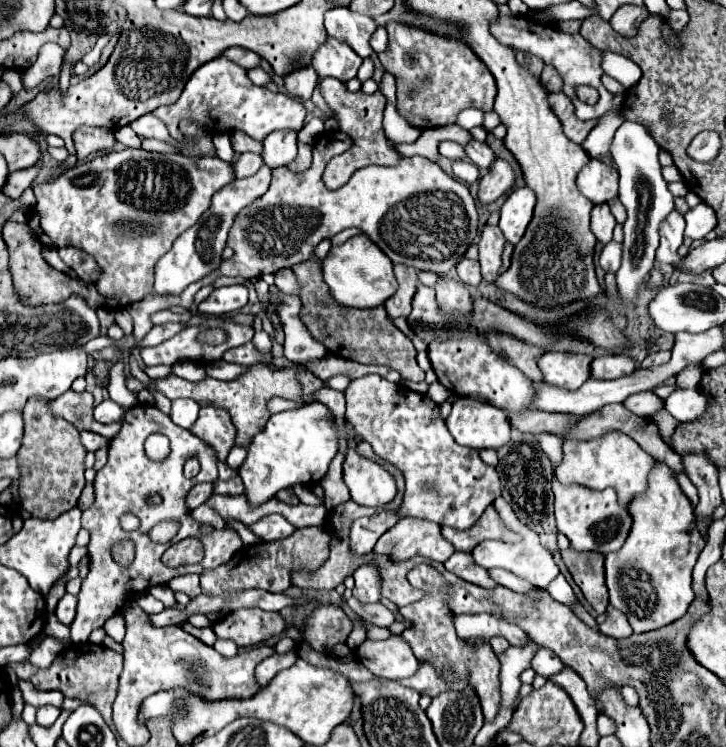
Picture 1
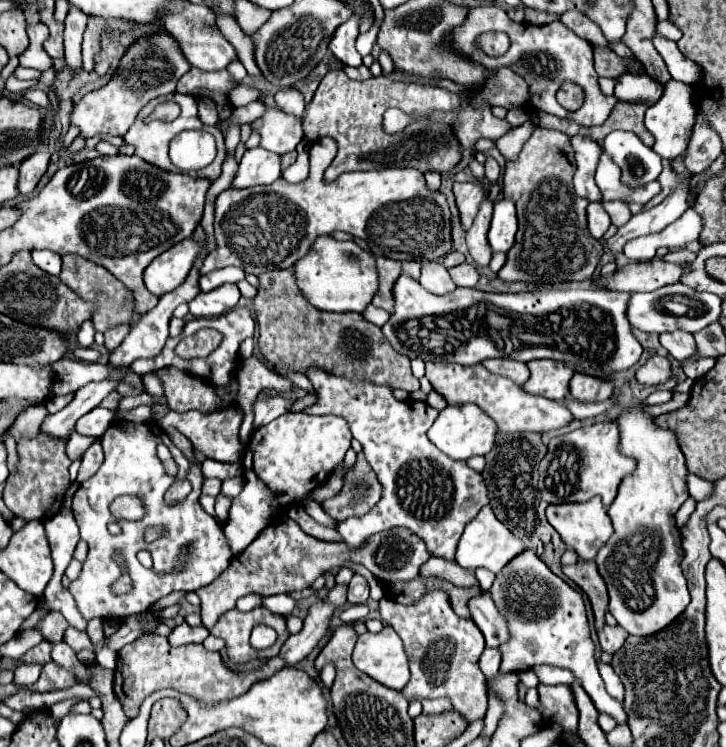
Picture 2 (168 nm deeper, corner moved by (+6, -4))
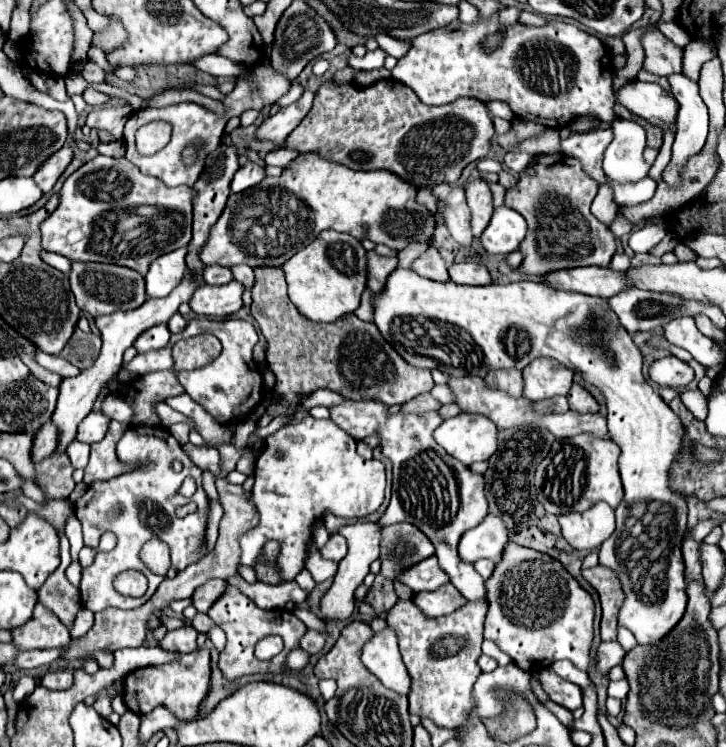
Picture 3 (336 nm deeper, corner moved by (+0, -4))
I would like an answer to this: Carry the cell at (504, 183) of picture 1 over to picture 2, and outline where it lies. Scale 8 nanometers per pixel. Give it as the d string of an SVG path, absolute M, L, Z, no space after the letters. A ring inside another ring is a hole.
M455 182L453 192L455 192L459 214L461 214L461 224L465 230L469 230L481 208L481 202L485 200L485 188L481 182L467 182L467 184Z

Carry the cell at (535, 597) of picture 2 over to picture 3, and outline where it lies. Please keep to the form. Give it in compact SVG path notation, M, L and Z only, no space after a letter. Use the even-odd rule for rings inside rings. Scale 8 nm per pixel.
M509 542L499 564L485 580L489 612L485 638L493 640L527 672L537 672L557 660L571 660L587 670L593 642L593 598L555 558Z

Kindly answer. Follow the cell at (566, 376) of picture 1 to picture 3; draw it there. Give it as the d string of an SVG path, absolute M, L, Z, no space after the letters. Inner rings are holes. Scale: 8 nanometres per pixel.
M541 358L523 370L523 384L523 398L535 402L565 396L573 384L573 374L565 366L555 366L549 358Z

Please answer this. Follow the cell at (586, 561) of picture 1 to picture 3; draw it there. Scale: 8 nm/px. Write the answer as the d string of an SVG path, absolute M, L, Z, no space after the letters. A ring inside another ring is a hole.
M605 566L583 570L583 578L599 592L603 618L601 618L601 640L617 640L617 614L623 604L623 590L619 578Z

